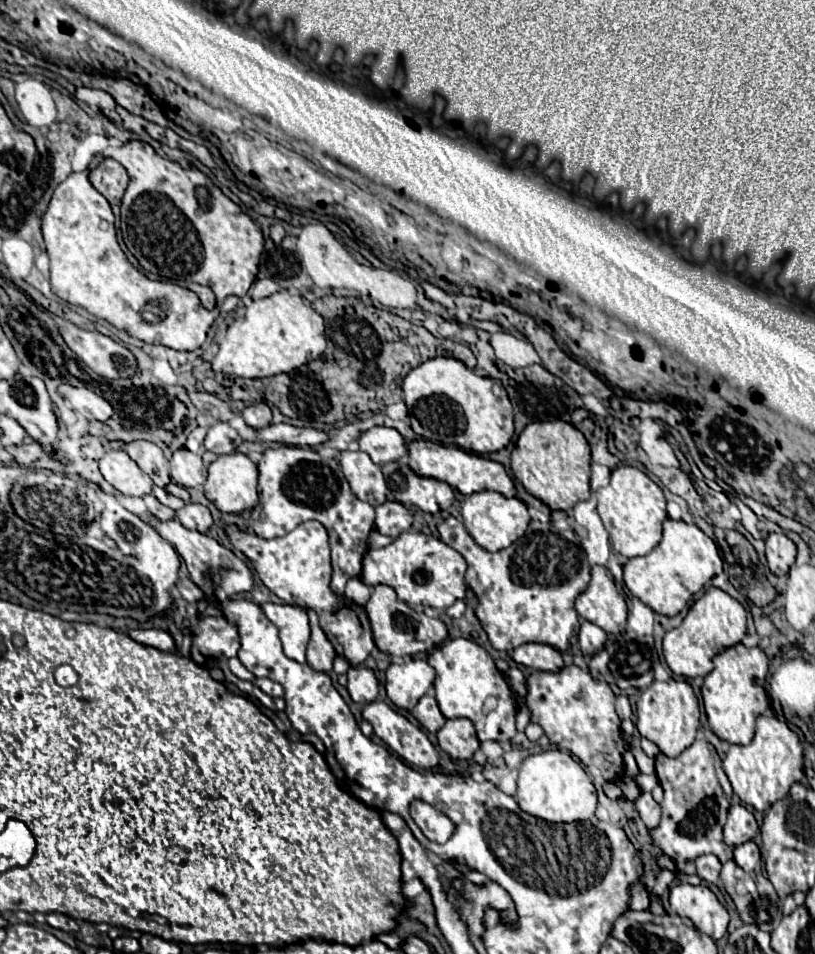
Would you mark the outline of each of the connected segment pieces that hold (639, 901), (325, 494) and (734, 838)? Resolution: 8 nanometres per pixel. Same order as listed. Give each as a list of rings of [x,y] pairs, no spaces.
[[[632,883],[630,885],[630,909],[634,911],[646,911],[650,907],[650,893],[646,891],[644,883]]]
[[[288,447],[266,449],[258,463],[258,507],[252,509],[250,527],[262,539],[274,539],[290,533],[296,525],[316,519],[330,535],[332,549],[332,591],[344,593],[348,579],[358,577],[362,571],[362,555],[366,539],[374,523],[374,507],[356,499],[340,471],[336,459],[324,459],[312,449]]]
[[[732,805],[728,811],[728,821],[724,825],[724,841],[730,847],[752,841],[758,835],[758,823],[754,815],[744,805]]]

